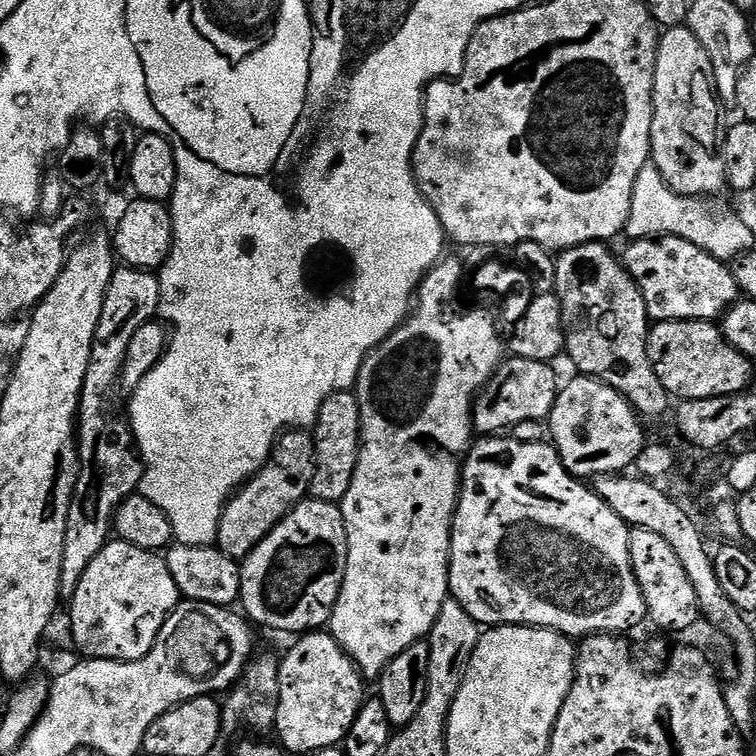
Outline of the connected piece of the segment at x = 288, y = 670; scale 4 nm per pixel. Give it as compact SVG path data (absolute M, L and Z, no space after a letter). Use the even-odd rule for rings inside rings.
M313 630L301 635L297 640L300 641L285 654L284 660L282 656L279 661L280 701L274 729L275 735L280 735L279 743L288 754L292 752L309 754L323 748L343 745L351 724L355 722L356 715L366 701L366 693L364 694L366 681L354 661L340 649L338 642L327 631Z

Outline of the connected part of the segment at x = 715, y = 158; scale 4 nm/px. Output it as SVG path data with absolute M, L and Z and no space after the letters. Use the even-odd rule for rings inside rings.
M687 27L669 28L660 37L658 54L656 55L656 69L654 70L654 86L652 87L652 151L650 153L651 163L656 165L656 169L662 174L662 178L668 186L674 189L680 196L699 196L701 198L715 197L715 192L725 191L726 181L724 179L724 163L718 151L718 141L722 136L720 128L720 108L721 101L717 97L716 85L713 84L710 58L701 42L695 34Z

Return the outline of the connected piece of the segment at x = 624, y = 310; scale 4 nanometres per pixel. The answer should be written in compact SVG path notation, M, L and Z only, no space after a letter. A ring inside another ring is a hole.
M604 242L579 244L573 248L563 249L556 256L554 295L559 298L562 306L566 356L572 359L577 373L593 376L595 380L606 382L606 386L621 392L641 417L664 416L668 412L670 397L666 386L658 382L658 374L654 374L648 357L648 329L650 327L648 307L642 298L642 290L624 269L621 257L617 253L615 256L608 248L611 247Z

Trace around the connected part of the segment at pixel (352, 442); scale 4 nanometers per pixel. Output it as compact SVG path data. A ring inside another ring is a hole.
M355 391L335 392L322 402L322 410L314 425L316 469L310 489L311 499L339 502L354 478L360 453L360 407Z

